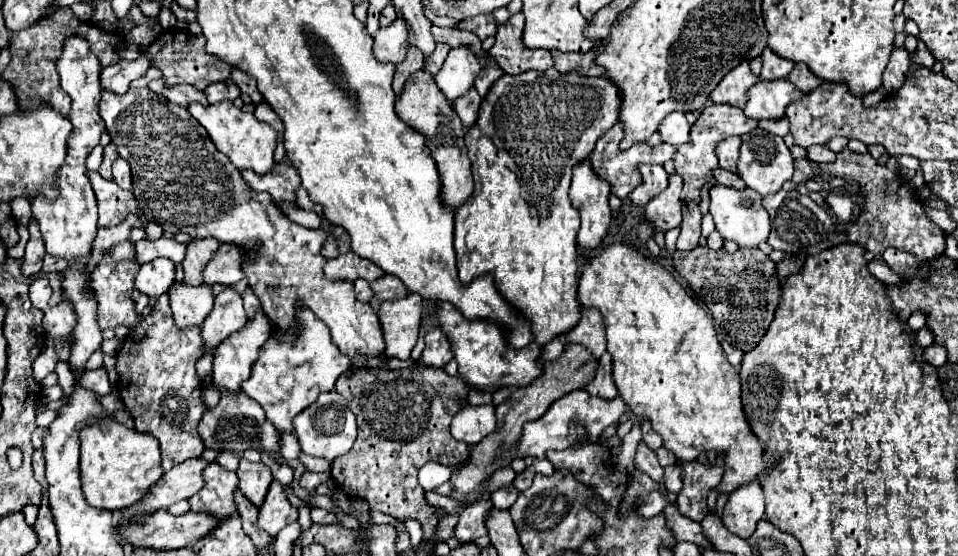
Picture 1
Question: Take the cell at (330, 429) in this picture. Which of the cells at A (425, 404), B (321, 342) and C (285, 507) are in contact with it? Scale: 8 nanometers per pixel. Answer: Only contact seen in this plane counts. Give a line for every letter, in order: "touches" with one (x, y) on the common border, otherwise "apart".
A: touches (356, 423)
B: touches (307, 406)
C: apart

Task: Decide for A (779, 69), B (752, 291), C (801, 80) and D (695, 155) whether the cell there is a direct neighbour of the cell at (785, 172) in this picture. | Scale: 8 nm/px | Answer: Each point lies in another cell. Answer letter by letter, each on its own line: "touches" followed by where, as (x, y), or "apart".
A: apart
B: apart
C: apart
D: touches (750, 131)

